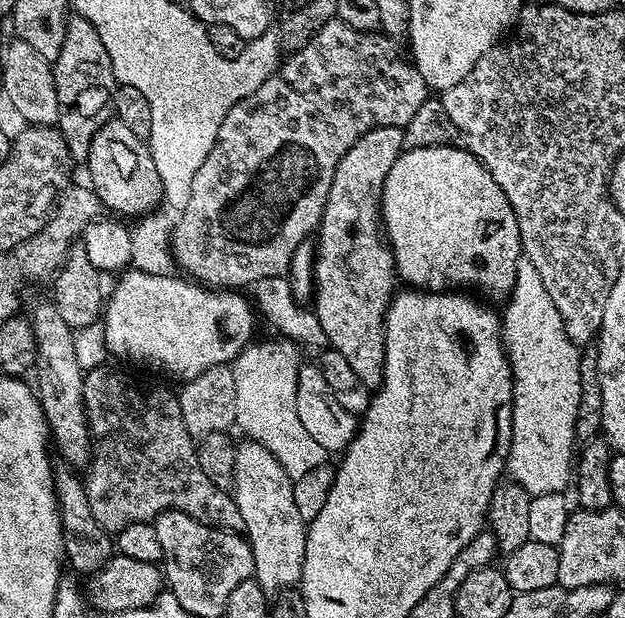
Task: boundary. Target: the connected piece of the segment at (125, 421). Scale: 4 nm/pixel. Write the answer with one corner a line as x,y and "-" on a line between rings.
109,368
88,370
83,383
93,439
93,458
83,480
95,523
116,535
129,524
152,522
157,514
174,509
212,529
241,533
245,524
232,492
215,487
197,466
195,438
181,421
178,394
169,389
144,389
127,374

